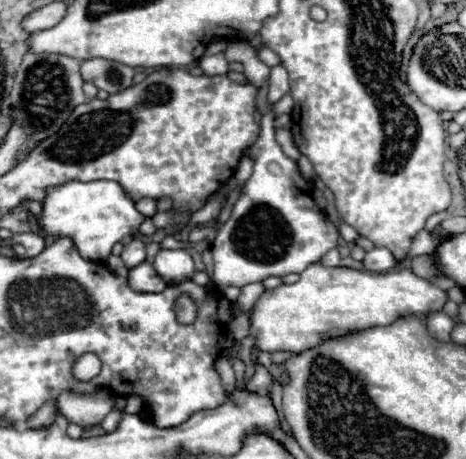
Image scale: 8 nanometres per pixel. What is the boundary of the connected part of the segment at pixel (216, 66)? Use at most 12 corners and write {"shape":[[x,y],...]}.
{"shape":[[223,54],[203,56],[199,66],[207,76],[227,74]]}

